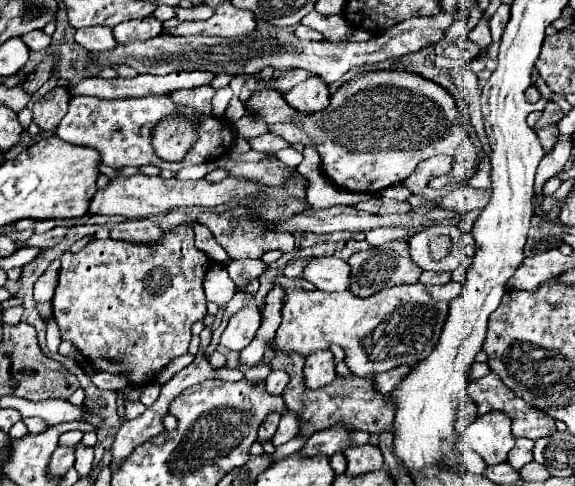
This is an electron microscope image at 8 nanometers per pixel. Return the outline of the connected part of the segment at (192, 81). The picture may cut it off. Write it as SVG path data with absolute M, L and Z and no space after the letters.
M171 72L167 76L137 74L135 78L83 78L71 88L73 96L97 96L97 98L143 98L143 96L163 96L179 88L197 88L211 84L215 74L211 72Z

